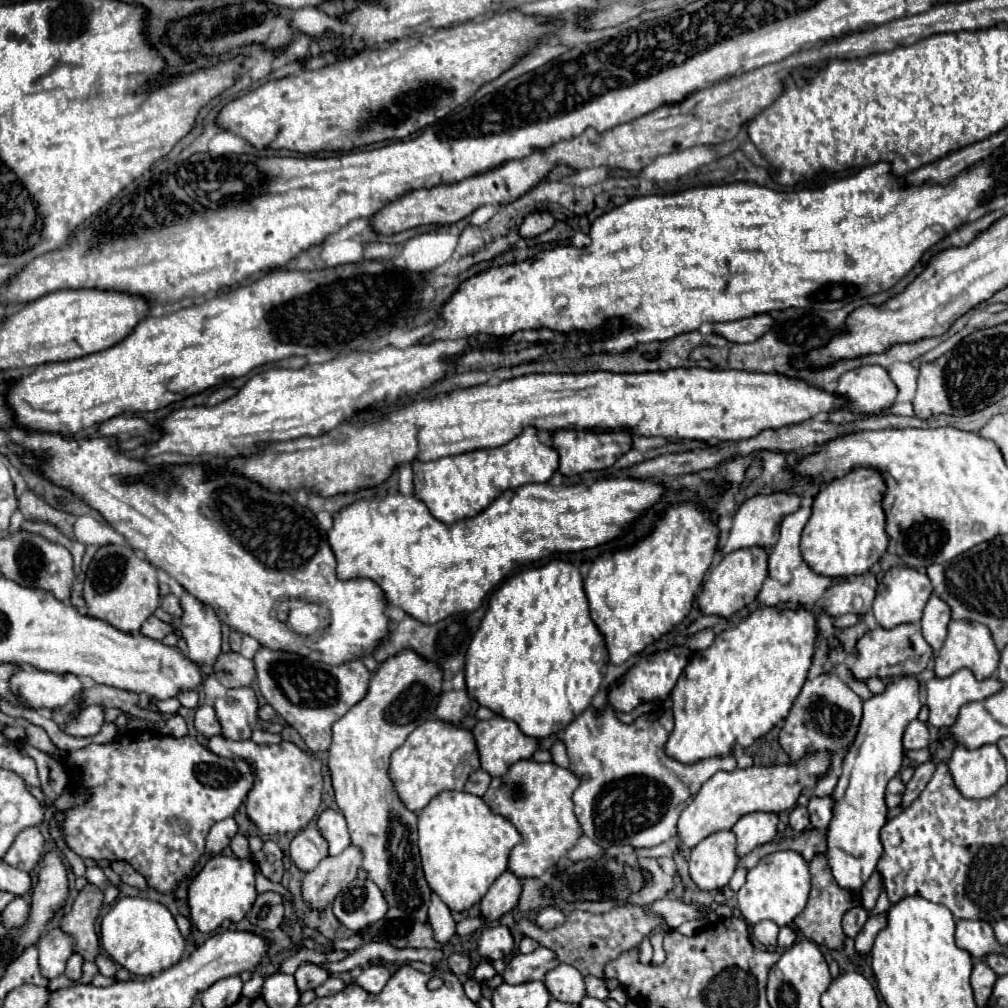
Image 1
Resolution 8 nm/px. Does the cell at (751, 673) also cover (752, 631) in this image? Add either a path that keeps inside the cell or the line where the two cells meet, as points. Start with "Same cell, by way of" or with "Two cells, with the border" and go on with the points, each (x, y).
Same cell, by way of (749, 652)

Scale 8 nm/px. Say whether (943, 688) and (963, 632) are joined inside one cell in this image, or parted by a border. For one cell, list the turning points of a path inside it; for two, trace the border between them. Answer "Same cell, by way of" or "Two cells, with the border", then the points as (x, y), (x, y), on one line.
Two cells, with the border (935, 676), (940, 678), (950, 677), (961, 669), (970, 669), (975, 679), (979, 681), (995, 677)

